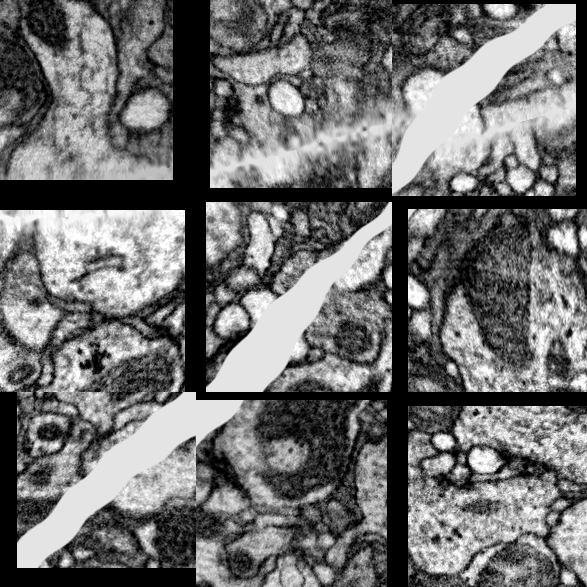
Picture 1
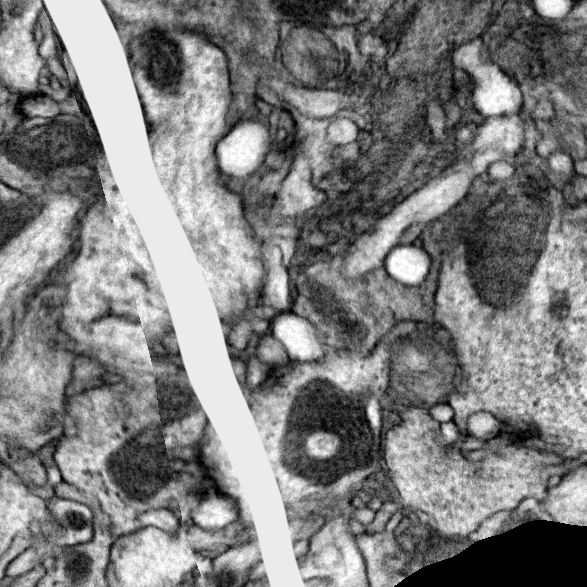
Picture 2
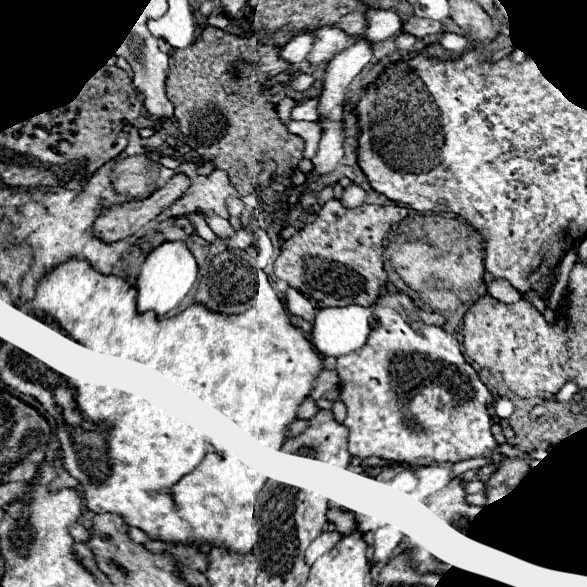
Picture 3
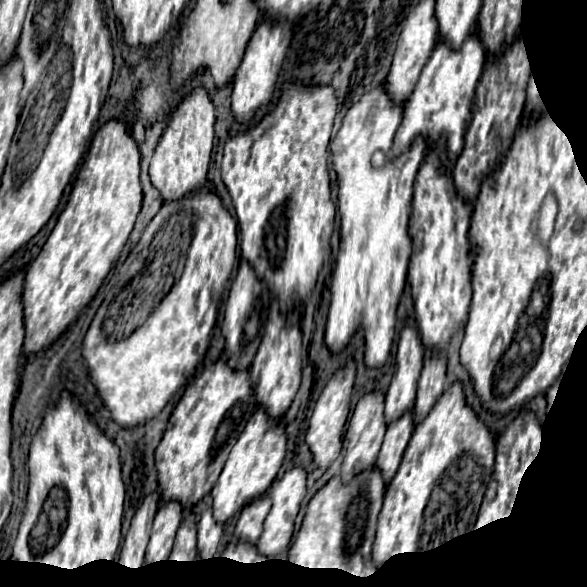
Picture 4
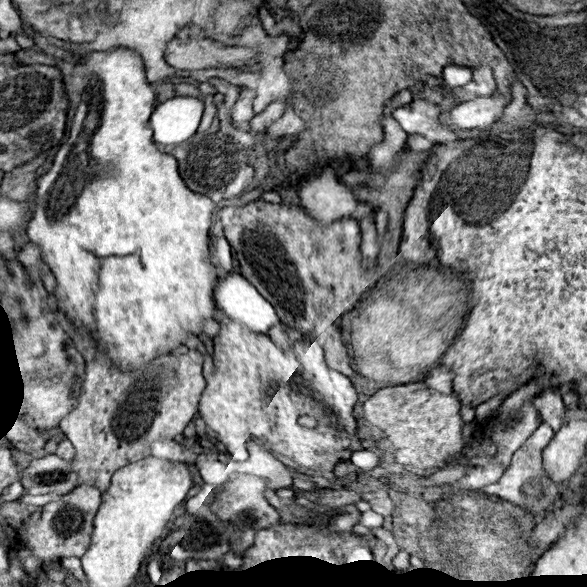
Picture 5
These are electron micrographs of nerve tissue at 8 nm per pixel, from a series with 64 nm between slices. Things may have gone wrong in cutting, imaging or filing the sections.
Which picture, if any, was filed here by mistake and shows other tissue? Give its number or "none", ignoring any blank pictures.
4

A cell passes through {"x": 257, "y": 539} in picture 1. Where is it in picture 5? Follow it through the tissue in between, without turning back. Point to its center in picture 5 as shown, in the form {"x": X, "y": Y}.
{"x": 240, "y": 506}

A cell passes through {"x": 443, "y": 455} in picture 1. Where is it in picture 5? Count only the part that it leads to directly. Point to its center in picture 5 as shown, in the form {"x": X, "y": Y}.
{"x": 442, "y": 378}

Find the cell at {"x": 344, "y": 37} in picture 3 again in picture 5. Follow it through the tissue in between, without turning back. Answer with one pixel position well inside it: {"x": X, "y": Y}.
{"x": 485, "y": 82}

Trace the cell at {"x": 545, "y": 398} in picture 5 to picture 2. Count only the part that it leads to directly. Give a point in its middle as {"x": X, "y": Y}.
{"x": 551, "y": 470}

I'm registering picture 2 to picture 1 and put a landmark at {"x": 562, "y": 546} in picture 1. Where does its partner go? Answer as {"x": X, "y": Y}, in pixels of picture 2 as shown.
{"x": 563, "y": 512}

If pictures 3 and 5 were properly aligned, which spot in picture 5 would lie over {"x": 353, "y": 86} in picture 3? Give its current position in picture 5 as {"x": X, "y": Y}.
{"x": 456, "y": 134}

